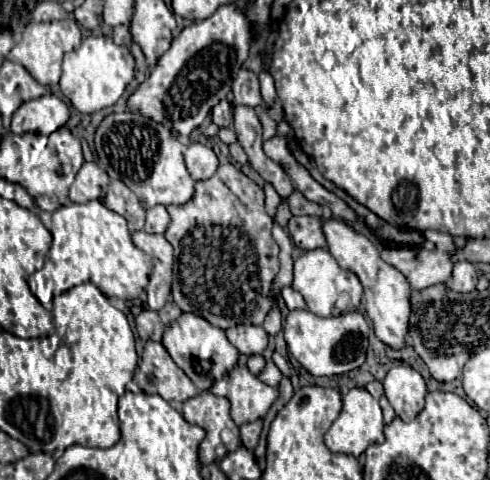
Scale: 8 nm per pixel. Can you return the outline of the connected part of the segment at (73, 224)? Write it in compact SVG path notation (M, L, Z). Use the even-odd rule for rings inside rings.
M89 201L83 205L71 203L71 205L59 207L53 213L51 235L51 249L49 249L49 257L47 257L53 265L51 277L43 277L43 275L37 274L39 271L36 271L29 278L28 284L44 308L52 310L53 307L55 333L47 339L37 339L37 341L43 341L41 347L45 347L45 341L51 343L55 339L53 345L57 349L65 335L65 329L69 325L73 309L79 303L75 285L91 281L109 299L111 297L117 297L123 301L137 299L147 285L147 279L151 273L151 257L133 245L131 233L127 229L127 221L121 215L109 211L101 201ZM61 311L65 311L65 313L61 313Z

